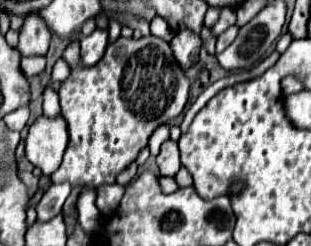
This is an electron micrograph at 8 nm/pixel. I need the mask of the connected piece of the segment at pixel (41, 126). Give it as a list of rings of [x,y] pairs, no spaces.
[[[41,114],[29,128],[25,138],[27,160],[41,168],[45,176],[59,168],[63,152],[67,148],[67,122],[63,116],[49,118]]]

